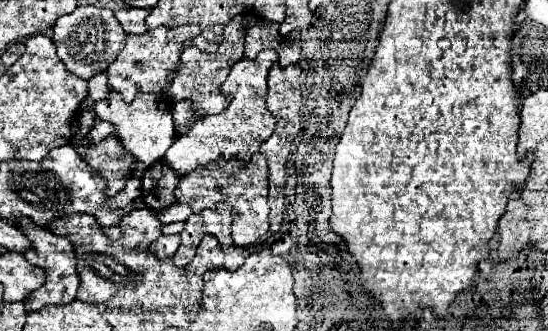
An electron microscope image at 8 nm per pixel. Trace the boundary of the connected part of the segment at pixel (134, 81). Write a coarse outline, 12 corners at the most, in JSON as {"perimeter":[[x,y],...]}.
{"perimeter":[[199,27],[127,35],[107,69],[123,101],[155,93],[169,103],[183,43]]}

